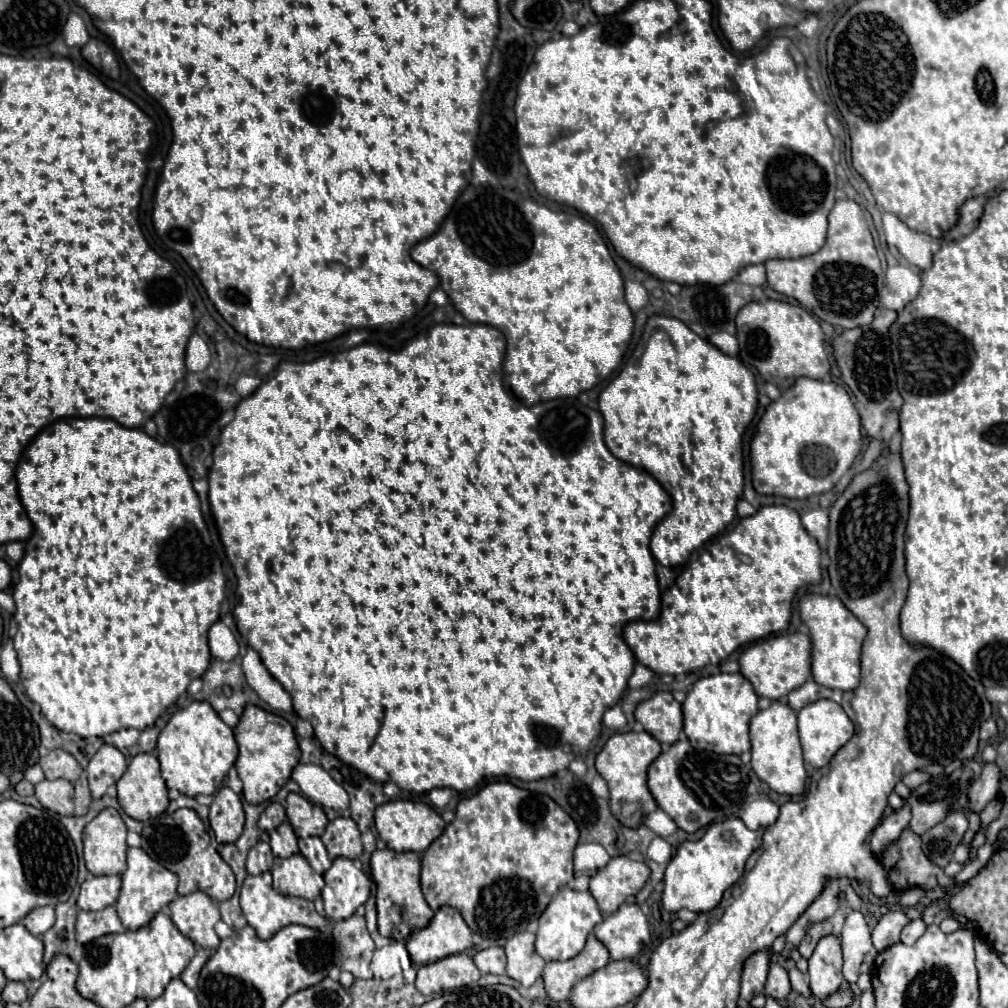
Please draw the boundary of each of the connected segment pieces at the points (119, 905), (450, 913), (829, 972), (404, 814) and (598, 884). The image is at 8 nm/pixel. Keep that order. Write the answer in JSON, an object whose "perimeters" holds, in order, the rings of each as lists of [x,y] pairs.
{"perimeters":[[[[128,849],[128,869],[122,873],[122,889],[116,901],[116,911],[126,929],[140,929],[144,927],[162,907],[166,907],[172,899],[176,899],[178,877],[156,863],[144,849]]],[[[440,907],[430,923],[416,929],[406,939],[406,949],[414,963],[426,965],[448,957],[452,953],[462,953],[472,947],[472,933],[464,923],[462,915],[454,907]]],[[[830,933],[818,941],[812,957],[808,959],[808,977],[810,989],[818,999],[838,991],[842,983],[842,945],[838,935]]],[[[388,801],[376,809],[376,831],[386,841],[386,845],[394,851],[424,851],[442,831],[446,823],[444,819],[422,801]]],[[[624,855],[612,857],[606,867],[602,867],[596,875],[590,877],[590,893],[596,899],[600,911],[604,915],[608,915],[608,913],[614,913],[628,897],[636,895],[644,887],[644,883],[648,881],[648,875],[650,875],[650,869],[646,867],[646,863],[632,861],[632,859],[624,857]]]]}

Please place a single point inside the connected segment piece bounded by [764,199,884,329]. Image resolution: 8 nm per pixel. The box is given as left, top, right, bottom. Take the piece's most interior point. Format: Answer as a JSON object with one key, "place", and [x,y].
{"place":[840,283]}

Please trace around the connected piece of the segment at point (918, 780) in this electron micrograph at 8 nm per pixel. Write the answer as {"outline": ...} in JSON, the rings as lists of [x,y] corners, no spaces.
{"outline":[[[916,769],[916,771],[910,771],[908,775],[904,775],[904,779],[902,779],[902,781],[906,783],[906,787],[916,789],[918,785],[922,785],[922,783],[926,783],[926,781],[930,781],[930,779],[932,779],[932,775],[930,775],[930,773]]]}

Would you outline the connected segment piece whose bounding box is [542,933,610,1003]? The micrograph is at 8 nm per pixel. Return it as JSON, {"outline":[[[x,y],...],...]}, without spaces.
{"outline":[[[594,933],[588,935],[586,947],[568,961],[550,961],[544,967],[544,987],[552,1001],[560,1003],[568,999],[574,981],[588,977],[592,971],[604,967],[610,961],[608,949],[602,941],[596,939]]]}

